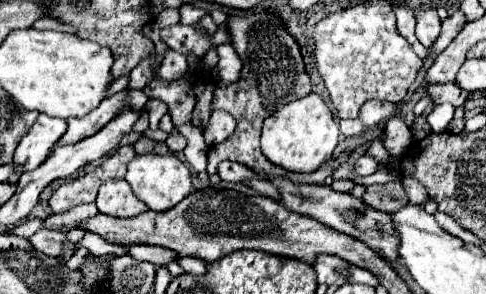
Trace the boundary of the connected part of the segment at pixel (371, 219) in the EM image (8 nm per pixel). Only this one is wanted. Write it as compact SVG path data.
M275 178L271 182L273 182L273 186L279 188L279 192L283 196L281 204L285 208L289 208L291 212L309 216L329 228L335 228L337 232L349 234L349 236L365 242L369 248L379 252L389 262L395 262L399 258L397 256L397 236L393 236L393 228L389 228L389 214L387 212L377 212L377 210L365 206L363 200L353 198L351 194L335 192L329 186L315 186L315 184L305 184L305 186L301 184L299 186L287 178Z

